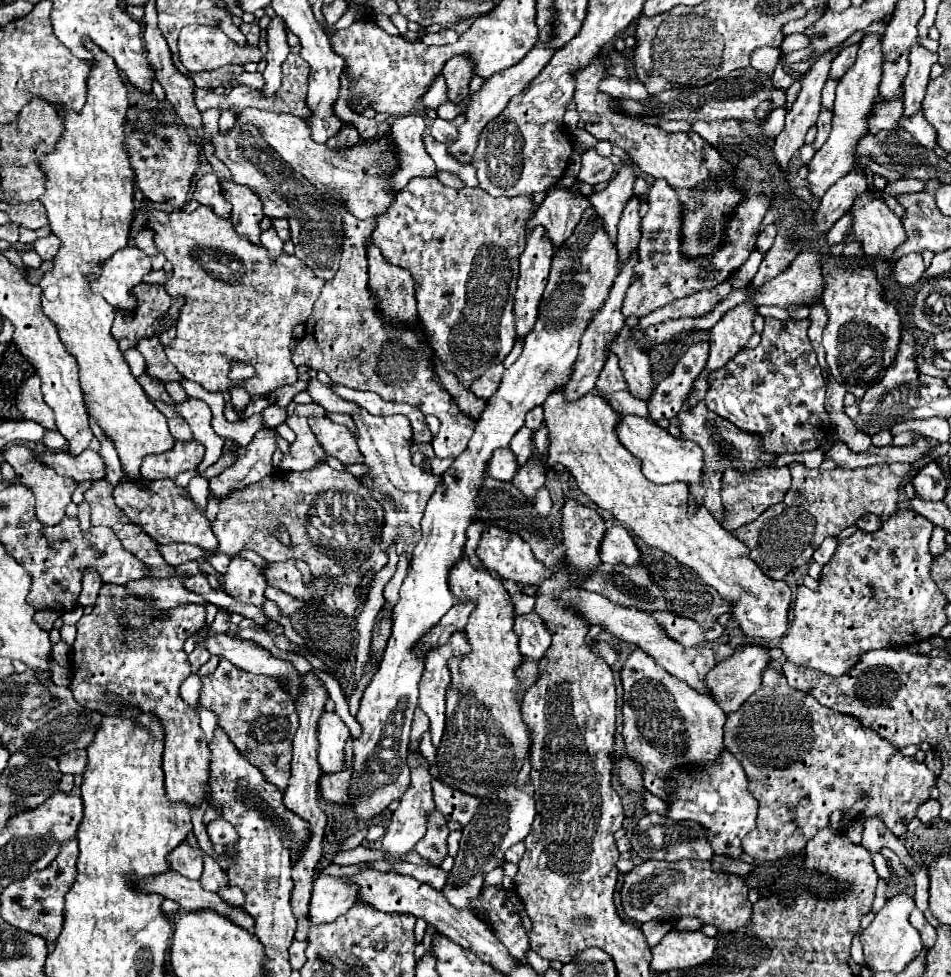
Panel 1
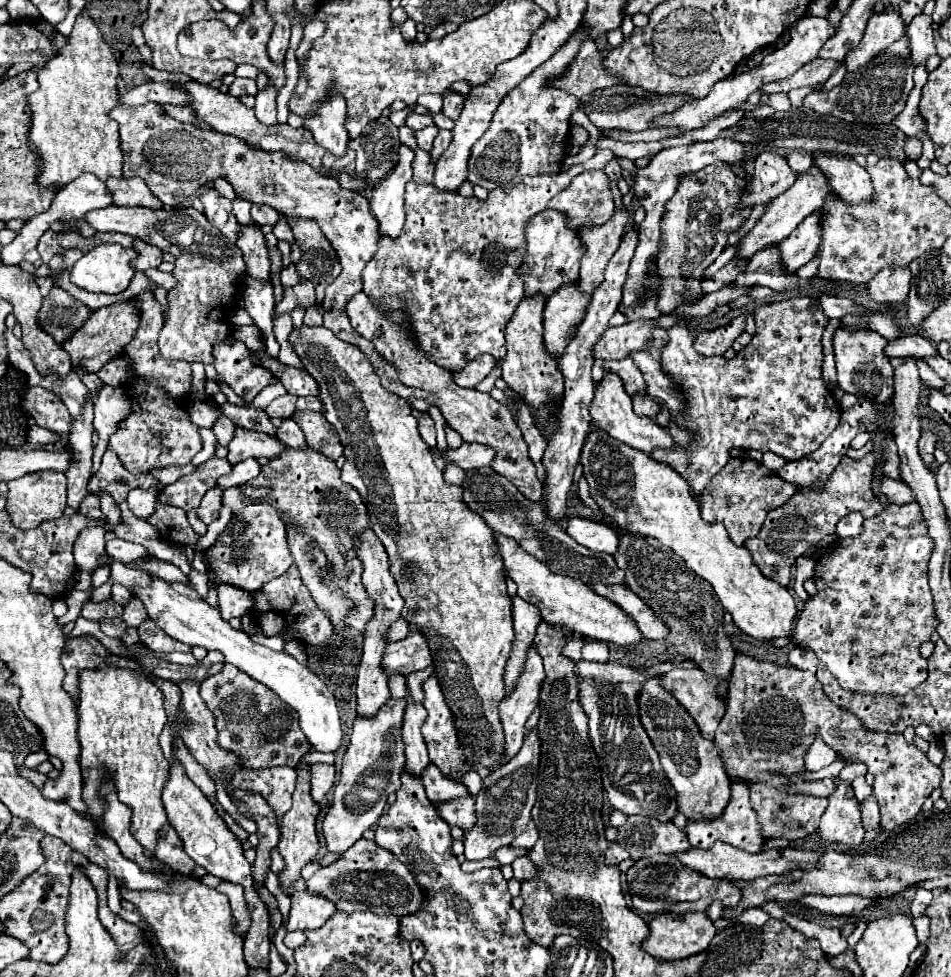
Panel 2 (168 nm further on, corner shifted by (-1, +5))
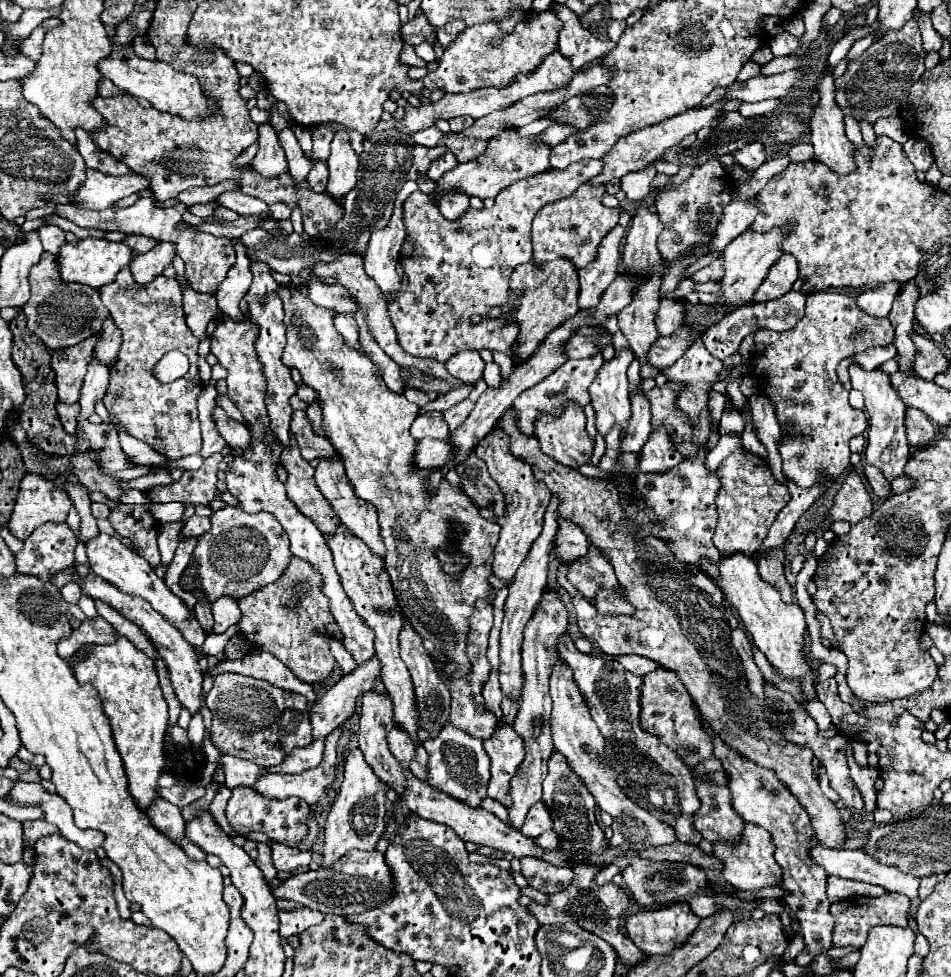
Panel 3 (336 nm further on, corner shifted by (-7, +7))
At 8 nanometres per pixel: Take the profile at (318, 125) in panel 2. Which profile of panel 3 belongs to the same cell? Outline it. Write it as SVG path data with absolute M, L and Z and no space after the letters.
M346 130L336 132L331 142L331 154L327 158L327 166L329 166L327 192L335 198L343 198L349 190L355 188L359 168L359 156L351 147Z

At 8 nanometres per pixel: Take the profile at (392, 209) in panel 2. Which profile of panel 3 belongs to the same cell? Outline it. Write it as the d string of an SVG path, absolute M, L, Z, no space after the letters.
M407 182L395 200L393 214L385 228L371 232L371 240L365 252L365 270L367 274L379 284L383 294L395 294L399 290L399 276L397 276L397 260L399 248L405 240L405 226L403 226L403 202L417 190L417 182Z

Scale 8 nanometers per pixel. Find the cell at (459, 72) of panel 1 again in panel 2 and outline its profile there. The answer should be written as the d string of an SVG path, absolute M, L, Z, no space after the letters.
M445 92L445 94L443 94L443 108L441 108L441 112L443 112L447 118L457 120L459 114L461 114L463 102L465 102L465 96L455 94L455 92Z

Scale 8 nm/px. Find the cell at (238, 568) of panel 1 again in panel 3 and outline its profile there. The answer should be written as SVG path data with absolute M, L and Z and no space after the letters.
M221 596L219 600L213 602L213 618L215 618L215 634L225 632L231 624L237 624L241 620L241 610L235 598L231 596Z

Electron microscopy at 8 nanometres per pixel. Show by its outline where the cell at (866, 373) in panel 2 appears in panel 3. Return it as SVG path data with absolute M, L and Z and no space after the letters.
M859 364L849 366L849 376L851 384L855 390L861 390L865 396L865 410L869 416L869 444L865 450L865 458L869 464L877 466L887 480L893 480L895 476L903 474L903 468L911 456L909 452L909 442L905 436L905 404L897 390L891 384L891 378L887 372L881 368L875 370L863 370Z

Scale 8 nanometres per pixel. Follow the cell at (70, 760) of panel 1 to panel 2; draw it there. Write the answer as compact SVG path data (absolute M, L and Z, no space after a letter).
M39 750L37 752L31 752L24 760L24 765L28 768L36 768L42 762L47 761L49 755L43 751Z

